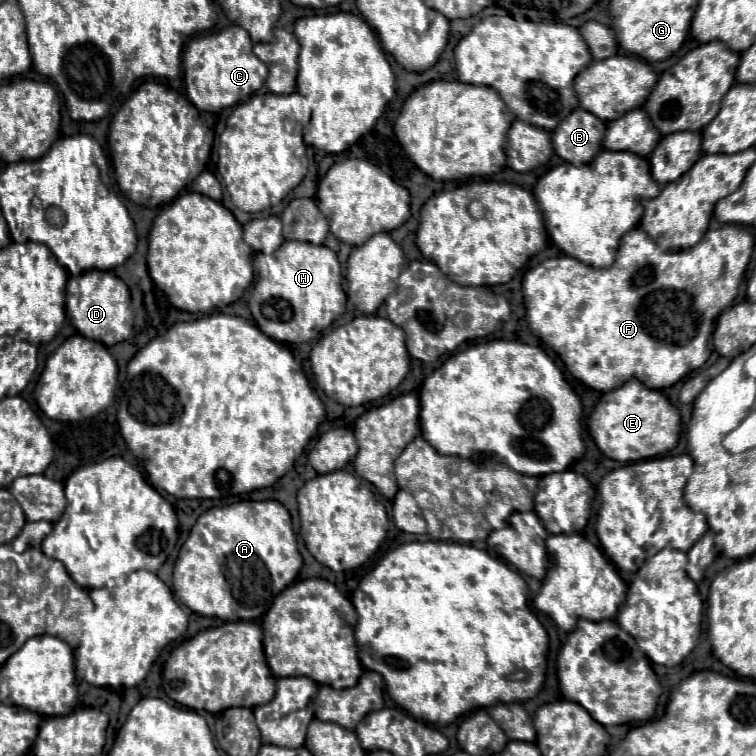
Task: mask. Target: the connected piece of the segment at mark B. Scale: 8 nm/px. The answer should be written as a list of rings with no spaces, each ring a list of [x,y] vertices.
[[[576,108],[552,132],[554,152],[566,162],[582,166],[598,154],[604,132],[606,132],[606,122],[594,118],[594,114],[582,108]]]

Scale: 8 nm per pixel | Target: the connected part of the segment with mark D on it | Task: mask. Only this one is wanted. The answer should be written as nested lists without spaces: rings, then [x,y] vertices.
[[[88,270],[86,274],[71,276],[66,288],[66,316],[82,336],[106,346],[114,346],[132,336],[134,312],[130,306],[130,292],[118,276],[112,276],[112,272]]]

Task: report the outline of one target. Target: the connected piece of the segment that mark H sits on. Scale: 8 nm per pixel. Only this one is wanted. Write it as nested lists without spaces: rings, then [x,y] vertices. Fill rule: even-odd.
[[[284,242],[274,254],[256,254],[250,310],[260,330],[278,342],[300,344],[320,336],[320,332],[346,310],[346,294],[342,290],[342,266],[336,252],[310,242]],[[274,302],[288,302],[292,306],[292,318],[264,318],[260,306]]]

